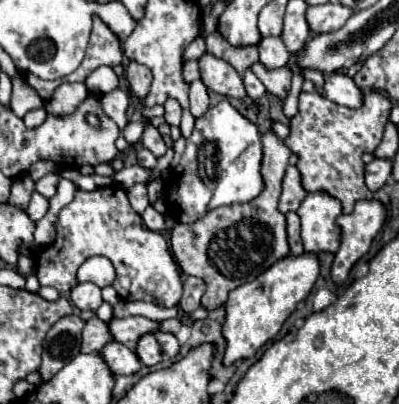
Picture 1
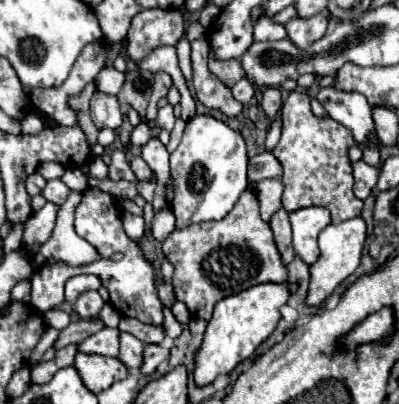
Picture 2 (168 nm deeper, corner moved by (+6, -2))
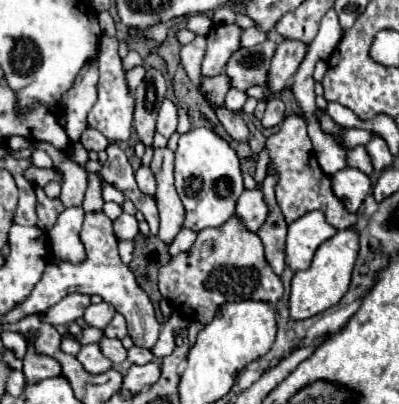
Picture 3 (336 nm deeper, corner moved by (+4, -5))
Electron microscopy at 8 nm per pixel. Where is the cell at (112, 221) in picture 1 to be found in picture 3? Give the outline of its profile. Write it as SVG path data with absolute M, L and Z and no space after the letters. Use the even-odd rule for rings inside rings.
M102 210L88 212L84 216L84 226L82 226L82 232L80 232L80 240L86 248L88 258L82 264L76 264L76 266L68 264L68 262L62 262L62 264L56 264L56 266L48 264L40 282L32 290L30 298L26 302L18 304L10 314L6 314L4 320L16 322L16 320L20 320L28 314L42 314L48 308L52 308L54 304L58 304L66 294L72 294L72 292L82 292L82 294L88 294L88 296L98 294L98 296L102 296L102 300L106 304L114 306L116 312L120 312L126 318L128 334L134 340L134 344L144 346L144 348L152 348L158 340L158 334L160 334L160 322L156 320L156 314L154 314L154 308L152 308L152 302L150 302L148 294L136 282L134 272L130 270L128 264L124 264L120 260L118 238L112 230L112 220Z

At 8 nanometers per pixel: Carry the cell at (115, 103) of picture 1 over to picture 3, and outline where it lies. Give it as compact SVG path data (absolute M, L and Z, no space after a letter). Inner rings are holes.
M104 36L98 48L98 62L100 62L100 82L98 82L98 100L88 114L88 126L100 130L108 140L120 142L128 140L132 132L132 114L134 114L134 98L126 86L126 74L122 70L122 60L118 56L118 38Z

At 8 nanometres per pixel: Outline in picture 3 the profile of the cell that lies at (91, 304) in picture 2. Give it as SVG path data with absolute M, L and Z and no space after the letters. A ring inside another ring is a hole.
M100 302L100 304L90 304L90 306L86 308L84 320L86 320L90 326L94 326L94 328L104 330L106 324L112 320L114 314L116 314L116 312L114 312L114 308L110 308L110 304Z

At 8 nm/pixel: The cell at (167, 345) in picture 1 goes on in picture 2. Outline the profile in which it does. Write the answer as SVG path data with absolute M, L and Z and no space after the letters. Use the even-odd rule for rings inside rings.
M146 345L144 347L144 361L142 361L142 365L140 365L140 373L142 375L152 375L154 373L154 369L162 363L162 361L166 361L168 359L168 349L164 349L164 347L160 347L160 345Z

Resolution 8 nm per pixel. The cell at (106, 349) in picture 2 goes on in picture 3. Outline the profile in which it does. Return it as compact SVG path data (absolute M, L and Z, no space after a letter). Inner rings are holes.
M98 342L96 344L88 344L88 346L82 346L80 348L80 356L76 356L82 366L90 372L90 374L100 374L100 372L106 372L112 362L106 360L106 356L102 356L102 350L98 348Z

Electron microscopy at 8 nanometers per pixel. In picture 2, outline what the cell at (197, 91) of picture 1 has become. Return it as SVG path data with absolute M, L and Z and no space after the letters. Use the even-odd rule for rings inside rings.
M186 37L180 39L180 43L176 45L178 49L178 59L180 59L180 69L184 73L184 79L190 81L192 79L192 67L190 67L190 41Z

